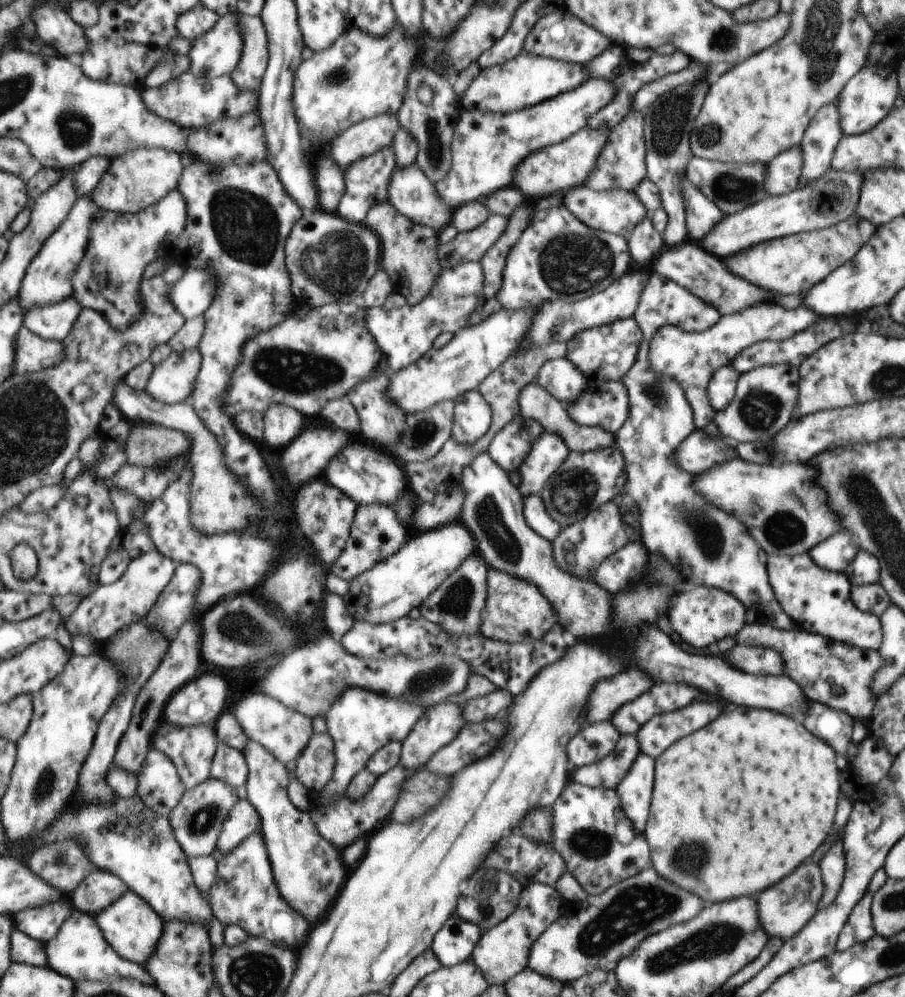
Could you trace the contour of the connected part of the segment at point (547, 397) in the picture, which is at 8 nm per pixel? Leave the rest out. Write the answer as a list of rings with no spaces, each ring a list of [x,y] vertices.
[[[536,382],[529,383],[521,389],[517,397],[518,414],[525,420],[535,420],[539,423],[543,431],[557,435],[568,447],[569,452],[575,451],[592,451],[601,447],[613,445],[614,437],[601,427],[588,427],[585,425],[578,425],[568,418],[566,410],[563,405],[553,398],[546,390],[543,390]]]

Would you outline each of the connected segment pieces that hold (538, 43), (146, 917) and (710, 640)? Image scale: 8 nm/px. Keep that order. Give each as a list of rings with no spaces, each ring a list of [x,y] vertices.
[[[555,7],[551,8],[545,16],[538,19],[536,24],[532,26],[532,30],[523,44],[522,52],[528,55],[537,55],[583,65],[591,61],[592,58],[599,56],[610,45],[615,44],[610,41],[609,37],[581,22],[581,19],[573,16],[569,11]]]
[[[134,891],[118,899],[109,908],[95,916],[109,944],[124,958],[131,962],[147,965],[154,957],[165,932],[165,920],[156,910]]]
[[[695,586],[681,590],[669,600],[667,610],[669,626],[671,630],[687,644],[691,644],[695,650],[701,652],[703,646],[713,646],[722,638],[731,637],[745,626],[745,610],[743,606],[733,598],[733,595],[725,594],[721,590]]]

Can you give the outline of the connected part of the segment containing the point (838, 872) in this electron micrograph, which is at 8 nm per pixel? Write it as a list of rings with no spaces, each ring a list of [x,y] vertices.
[[[842,832],[835,845],[819,862],[820,874],[823,876],[823,896],[819,900],[819,909],[827,908],[837,896],[844,878],[844,851],[841,840]]]

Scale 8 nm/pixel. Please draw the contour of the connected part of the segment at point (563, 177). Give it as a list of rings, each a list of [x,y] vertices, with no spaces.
[[[585,126],[579,133],[572,134],[565,141],[529,153],[513,175],[512,185],[524,192],[527,198],[541,199],[552,194],[563,196],[569,189],[575,189],[583,181],[587,181],[588,174],[595,169],[599,154],[607,142],[608,134],[607,129],[591,130]]]

